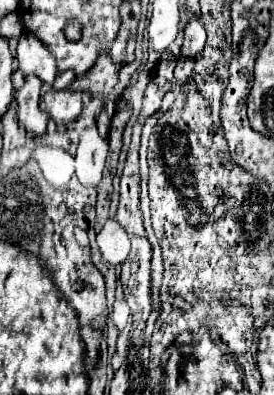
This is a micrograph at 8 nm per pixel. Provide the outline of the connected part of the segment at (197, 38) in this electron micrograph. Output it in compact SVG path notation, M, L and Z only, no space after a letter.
M192 17L184 27L184 43L182 43L182 55L186 57L198 57L198 53L204 49L206 31L198 17Z

